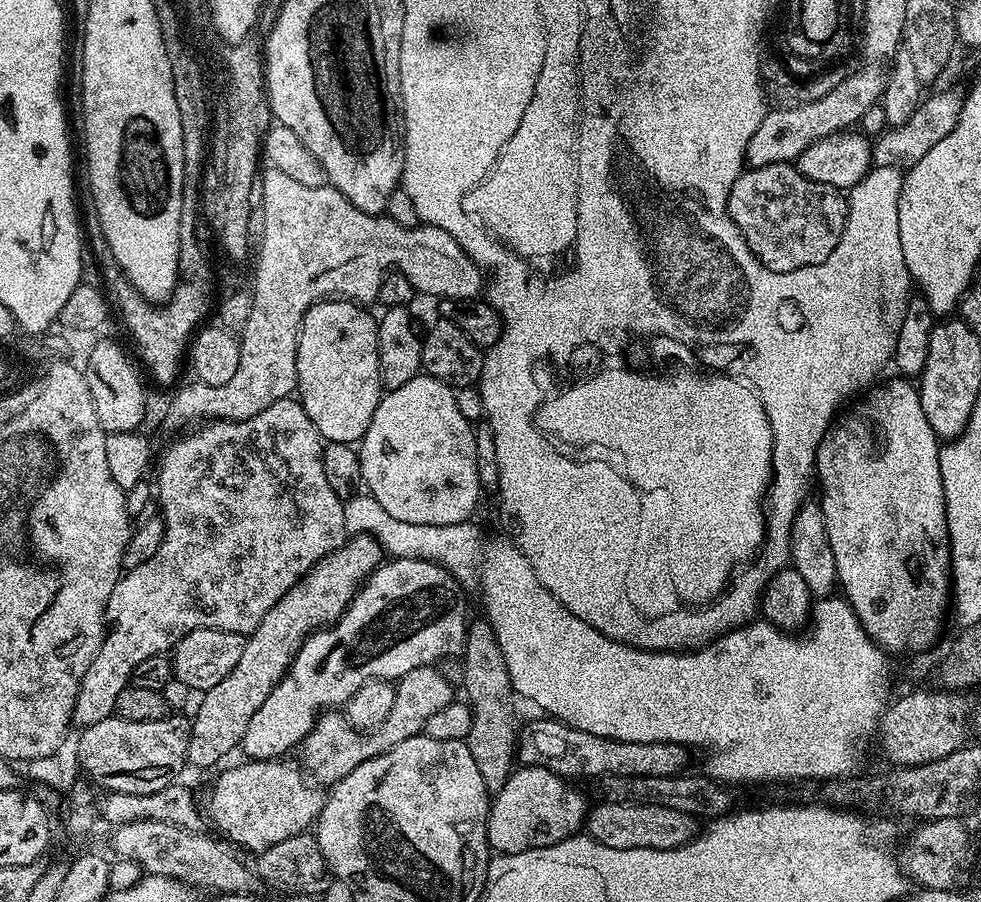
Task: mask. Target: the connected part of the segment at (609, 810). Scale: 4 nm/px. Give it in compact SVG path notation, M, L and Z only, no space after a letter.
M603 803L589 811L586 832L595 843L610 846L613 852L639 848L677 848L689 844L698 835L697 817L690 812L653 804Z

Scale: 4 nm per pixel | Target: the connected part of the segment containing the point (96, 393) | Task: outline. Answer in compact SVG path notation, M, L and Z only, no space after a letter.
M97 339L89 350L89 362L83 371L90 386L90 398L94 398L94 410L98 410L98 422L105 433L135 432L144 420L144 384L134 360L133 364L123 346L112 340Z

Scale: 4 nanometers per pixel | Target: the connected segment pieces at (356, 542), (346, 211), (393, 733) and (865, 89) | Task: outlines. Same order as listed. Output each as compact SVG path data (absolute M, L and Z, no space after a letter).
M352 536L345 539L344 544L338 550L334 550L326 558L319 560L315 566L306 573L300 581L288 591L283 598L258 622L258 626L252 632L247 633L242 658L238 658L234 670L218 682L209 692L205 693L202 706L199 707L196 716L191 717L192 733L190 734L190 746L188 747L188 764L196 768L212 768L223 756L228 756L232 751L240 748L242 738L246 734L246 726L250 726L250 718L262 710L262 702L270 698L270 690L278 686L278 682L288 672L288 667L294 662L298 650L306 642L306 638L321 628L327 628L336 623L342 613L348 608L348 604L364 585L369 574L382 563L382 549L380 543L373 536Z
M271 166L265 167L262 172L262 184L264 180L264 237L260 240L260 257L256 260L256 284L252 288L253 294L253 310L246 322L242 335L239 337L240 357L238 358L238 370L234 374L234 378L230 378L230 382L226 382L226 386L206 386L199 382L191 382L172 400L169 406L168 424L172 428L183 429L185 426L195 425L197 422L203 421L205 418L215 418L218 420L245 420L246 418L254 418L254 414L262 414L262 410L266 410L266 406L270 406L279 400L287 400L297 391L296 386L296 355L298 354L298 338L300 337L300 327L304 321L304 316L315 304L321 300L329 298L343 298L353 301L361 306L371 305L371 300L375 301L380 295L380 287L384 281L384 277L389 275L393 270L401 272L402 275L416 288L417 293L428 296L436 296L440 300L475 300L485 291L486 277L484 272L469 258L462 250L462 246L458 246L458 242L454 242L454 238L450 238L450 234L446 234L446 230L440 230L429 224L421 222L416 228L407 228L406 226L398 226L398 222L394 222L387 214L379 216L371 216L362 210L358 210L358 206L354 206L354 202L350 202L337 188L329 186L327 183L322 186L302 186L299 182L294 182L294 178L289 178L286 174L282 174L282 170Z
M436 666L419 668L410 670L410 674L400 677L395 685L394 706L390 714L386 714L386 722L382 722L380 728L367 734L358 731L350 723L347 715L340 713L339 716L339 711L328 710L317 716L315 726L308 731L306 738L298 746L298 760L305 773L317 785L331 786L346 774L350 774L354 766L362 766L362 762L381 756L383 752L398 746L398 742L406 742L406 738L421 735L431 716L454 699L451 682L438 669Z
M868 68L858 71L856 74L849 73L845 78L830 90L829 94L816 99L813 103L800 104L794 108L773 108L769 109L754 135L747 143L745 152L745 163L751 168L761 168L764 165L789 163L795 161L804 149L809 147L812 142L820 140L826 136L837 134L837 132L847 131L857 125L863 114L869 107L877 105L879 98L884 90L885 77Z

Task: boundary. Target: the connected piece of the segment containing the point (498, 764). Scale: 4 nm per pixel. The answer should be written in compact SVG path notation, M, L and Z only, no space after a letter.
M473 619L464 636L464 688L468 705L472 709L470 734L465 744L481 771L482 780L490 794L505 785L511 776L518 752L518 723L516 724L516 702L506 670L505 659L500 653L498 638L487 619Z

